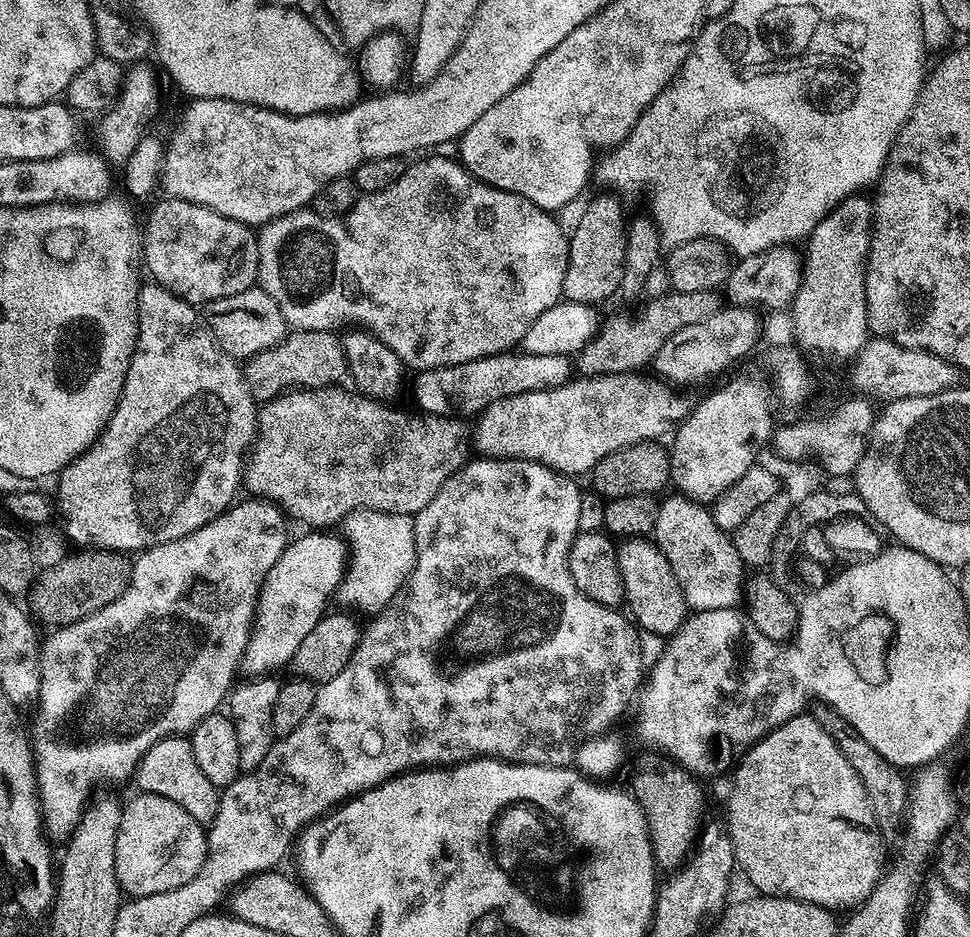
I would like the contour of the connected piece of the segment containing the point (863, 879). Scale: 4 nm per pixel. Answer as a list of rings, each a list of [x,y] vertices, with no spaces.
[[[811,714],[795,716],[749,748],[735,772],[726,831],[732,839],[736,868],[744,871],[745,878],[756,887],[753,889],[761,896],[801,900],[829,910],[858,909],[886,871],[886,836],[876,825],[874,810],[854,766],[846,762],[834,738]]]

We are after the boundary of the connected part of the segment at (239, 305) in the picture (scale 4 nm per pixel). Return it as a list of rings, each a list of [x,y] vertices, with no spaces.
[[[258,286],[250,287],[245,292],[230,294],[226,298],[211,300],[206,305],[206,327],[216,339],[217,346],[237,362],[243,362],[274,346],[286,335],[282,310],[278,310],[274,298],[270,298],[270,294],[266,294]]]

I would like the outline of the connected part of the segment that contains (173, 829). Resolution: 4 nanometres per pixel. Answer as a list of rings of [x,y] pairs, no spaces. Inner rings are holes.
[[[149,792],[136,794],[120,814],[114,846],[116,877],[121,889],[132,898],[178,890],[198,874],[205,847],[205,825],[194,822],[178,802]]]

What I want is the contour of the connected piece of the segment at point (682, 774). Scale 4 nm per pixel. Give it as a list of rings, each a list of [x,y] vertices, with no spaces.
[[[678,766],[667,767],[661,772],[638,773],[630,792],[644,810],[648,836],[652,839],[652,857],[661,869],[676,870],[681,867],[680,859],[693,851],[692,843],[697,843],[696,831],[704,820],[704,792],[697,777]]]

